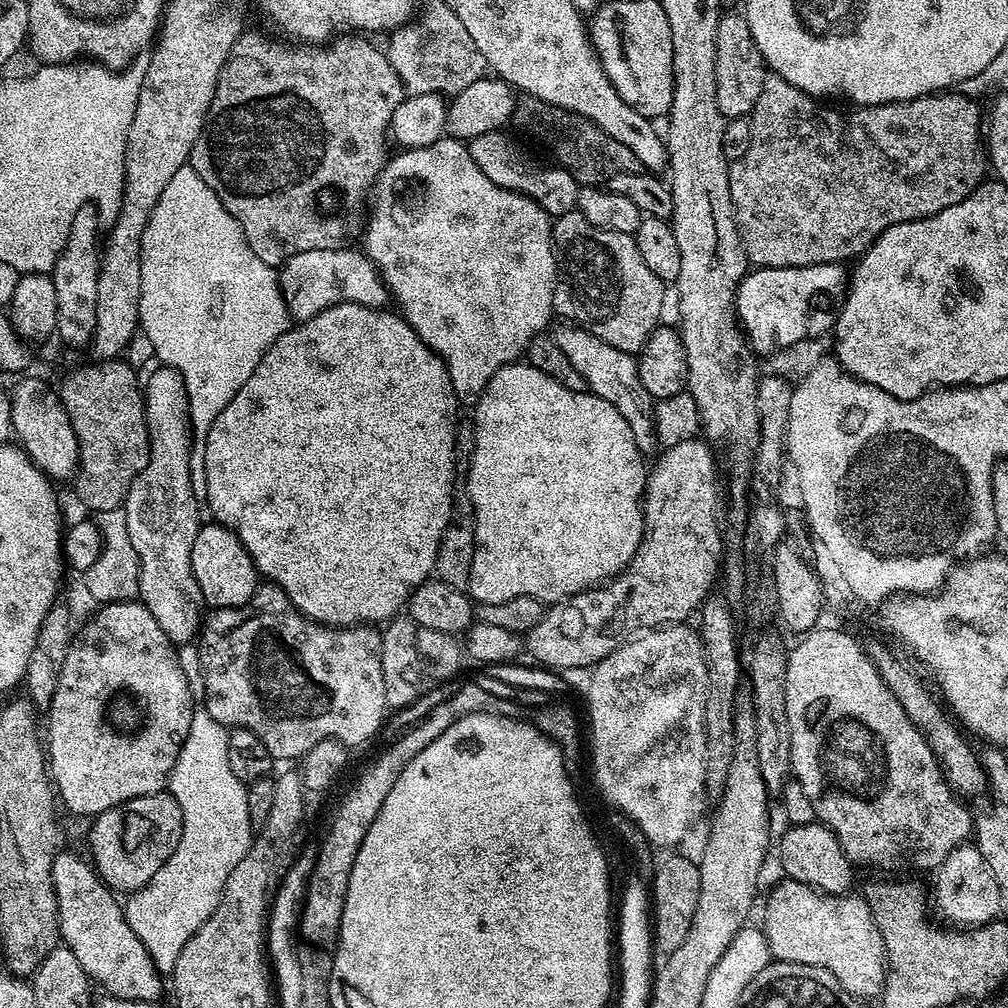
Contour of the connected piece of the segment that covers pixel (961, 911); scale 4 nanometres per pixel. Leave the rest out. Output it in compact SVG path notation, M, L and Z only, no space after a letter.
M975 843L959 844L944 859L935 876L936 900L934 896L934 908L935 911L937 908L949 920L949 922L947 921L949 925L960 930L981 928L983 924L991 924L1001 915L998 882L994 882L994 874L990 874L990 866L986 866Z

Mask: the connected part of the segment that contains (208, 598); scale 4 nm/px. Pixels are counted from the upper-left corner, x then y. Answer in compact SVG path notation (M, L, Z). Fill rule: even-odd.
M215 522L205 523L194 538L194 550L190 550L190 566L198 582L205 605L209 609L237 608L256 593L258 573L248 551L229 528Z

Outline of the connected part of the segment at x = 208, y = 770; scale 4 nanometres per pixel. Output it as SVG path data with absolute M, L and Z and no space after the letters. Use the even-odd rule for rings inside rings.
M196 706L192 709L192 721L190 730L184 739L182 750L174 762L171 774L168 775L167 791L178 802L182 810L182 838L176 847L177 852L170 854L170 858L154 874L154 878L145 888L139 892L131 893L123 905L124 916L127 918L134 934L146 946L146 950L152 956L156 968L161 974L171 973L172 968L178 962L178 954L182 954L182 946L201 928L214 914L214 910L220 901L220 895L224 892L226 878L230 878L230 870L242 862L242 858L248 852L254 839L254 831L250 822L250 815L247 809L248 789L245 784L230 771L230 757L226 754L226 729L223 724L214 722L210 714L203 706ZM192 835L213 836L224 849L221 850L218 845L212 844L208 852L201 856L196 856L192 864L180 864L181 854L188 852L192 848Z

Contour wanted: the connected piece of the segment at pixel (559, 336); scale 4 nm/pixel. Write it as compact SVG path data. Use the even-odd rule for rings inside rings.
M564 327L568 328L560 328L554 332L558 350L562 350L562 354L566 354L566 358L570 358L574 370L578 370L578 374L582 374L582 378L586 378L588 391L593 396L610 402L610 406L614 406L614 410L618 410L618 414L622 414L622 418L626 418L626 422L630 426L630 434L634 434L634 446L638 446L640 455L645 458L655 457L658 452L658 441L652 417L654 401L646 390L646 386L642 386L642 378L638 374L636 365L637 357L631 352L623 352L602 342L602 338L590 334L585 328Z

